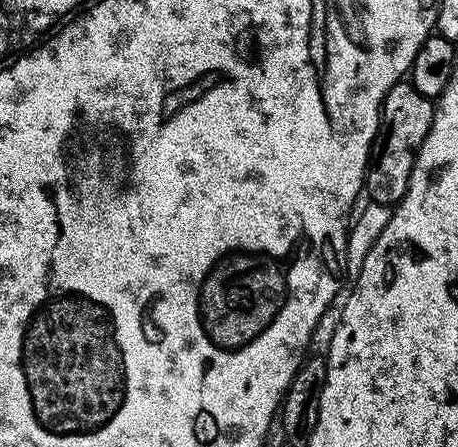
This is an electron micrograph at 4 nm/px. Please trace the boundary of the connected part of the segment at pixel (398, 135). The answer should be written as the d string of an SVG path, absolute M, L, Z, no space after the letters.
M409 80L394 83L394 87L386 93L382 113L378 115L378 133L374 136L370 158L366 161L364 194L369 201L393 208L408 192L414 157L432 128L435 109L435 103L425 98Z

